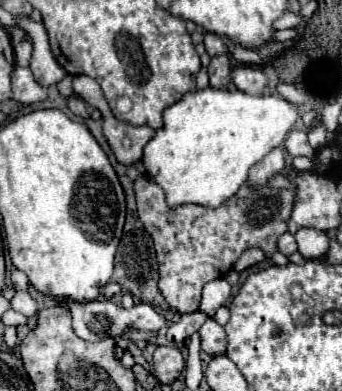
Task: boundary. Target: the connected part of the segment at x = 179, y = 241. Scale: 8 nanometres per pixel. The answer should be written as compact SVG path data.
M287 166L287 172L275 176L267 186L243 184L239 192L219 208L177 206L169 210L161 186L153 184L147 176L135 182L137 214L139 220L143 220L143 228L151 234L157 254L159 290L179 314L195 312L199 308L203 284L223 278L243 250L261 248L267 258L277 252L277 240L287 232L287 220L293 210L295 184L289 174L295 172L297 170Z

